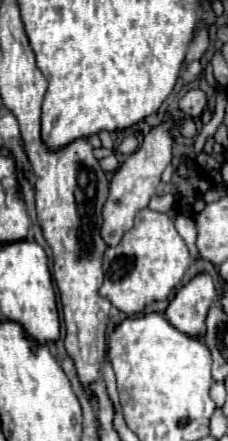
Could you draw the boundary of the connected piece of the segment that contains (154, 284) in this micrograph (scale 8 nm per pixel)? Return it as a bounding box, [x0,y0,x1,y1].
[99,208,191,316]

